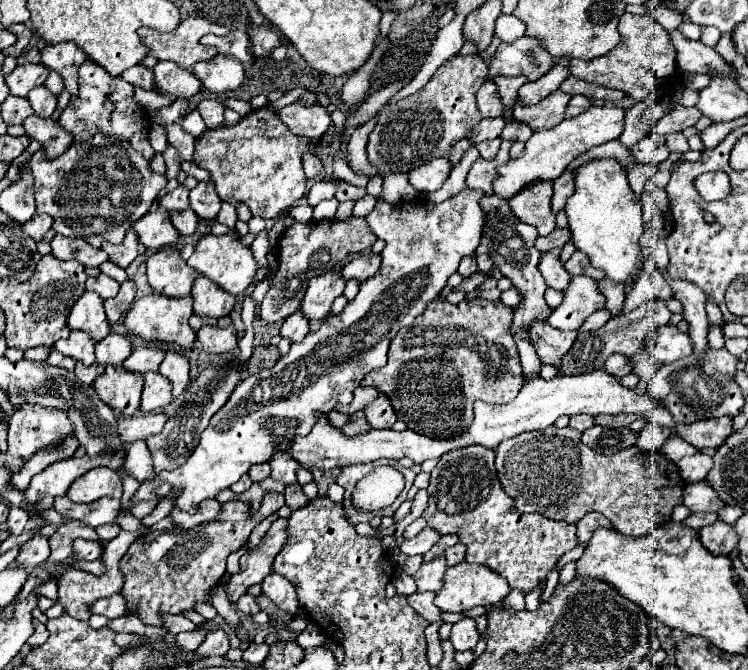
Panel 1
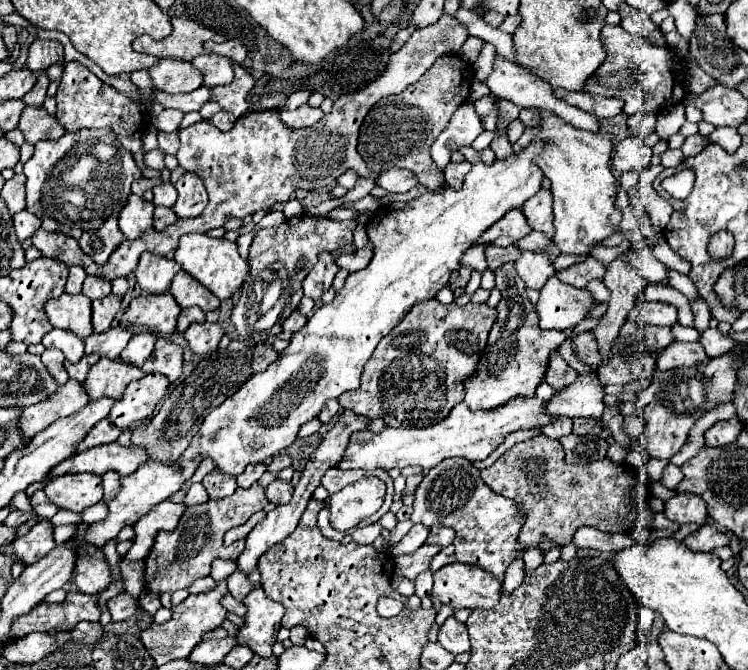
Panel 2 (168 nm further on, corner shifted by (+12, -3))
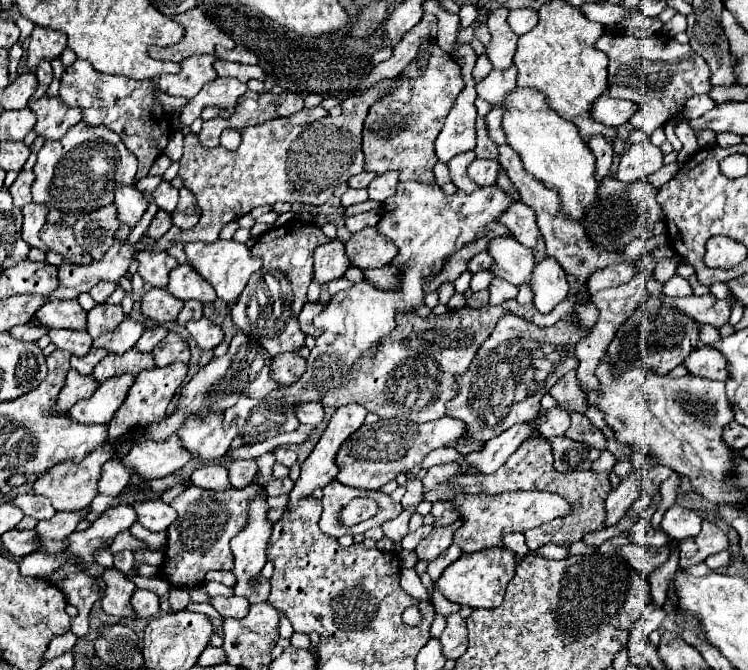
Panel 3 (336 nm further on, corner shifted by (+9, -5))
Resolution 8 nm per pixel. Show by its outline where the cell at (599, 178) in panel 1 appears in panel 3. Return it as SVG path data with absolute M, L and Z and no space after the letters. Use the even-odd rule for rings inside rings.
M515 88L505 100L503 130L507 134L507 142L521 154L525 170L549 188L557 190L563 216L575 222L583 220L589 206L597 200L599 182L595 180L595 156L579 138L577 126L559 118L537 90Z

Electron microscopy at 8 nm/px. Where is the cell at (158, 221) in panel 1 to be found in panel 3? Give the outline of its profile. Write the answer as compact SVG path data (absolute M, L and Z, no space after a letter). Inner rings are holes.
M117 186L115 188L115 206L119 212L119 222L133 228L143 218L145 210L147 210L147 200L135 186Z

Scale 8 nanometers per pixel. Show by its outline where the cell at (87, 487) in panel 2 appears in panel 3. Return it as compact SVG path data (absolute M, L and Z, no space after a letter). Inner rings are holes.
M103 444L99 450L93 450L93 454L89 454L83 462L73 464L73 462L63 462L59 466L53 466L51 470L47 470L43 476L39 476L33 484L35 494L47 496L53 504L55 510L83 510L91 504L91 500L97 496L97 482L101 476L101 466L103 462L107 462L111 458L111 444Z

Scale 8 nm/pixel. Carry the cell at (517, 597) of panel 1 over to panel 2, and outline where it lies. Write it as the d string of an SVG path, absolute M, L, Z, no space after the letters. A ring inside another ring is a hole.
M518 560L518 566L510 566L506 576L504 576L504 582L502 582L502 592L504 594L510 594L514 592L524 580L524 562Z

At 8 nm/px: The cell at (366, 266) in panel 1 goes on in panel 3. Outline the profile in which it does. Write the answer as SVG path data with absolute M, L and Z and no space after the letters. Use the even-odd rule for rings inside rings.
M367 228L355 232L351 240L345 244L345 252L353 266L367 270L367 268L383 268L395 256L395 246L387 242L375 228Z

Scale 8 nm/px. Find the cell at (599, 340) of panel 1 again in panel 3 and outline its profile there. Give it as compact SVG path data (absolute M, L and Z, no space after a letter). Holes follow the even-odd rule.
M663 294L663 304L689 316L697 324L713 324L713 326L723 326L729 320L731 308L727 302L717 300L713 294L707 296L687 296L687 298L671 298Z

